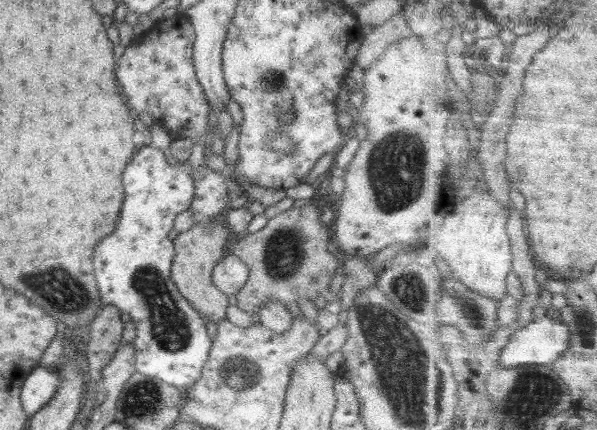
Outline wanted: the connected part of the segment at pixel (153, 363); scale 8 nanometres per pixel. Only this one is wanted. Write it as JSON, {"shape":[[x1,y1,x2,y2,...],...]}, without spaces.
{"shape":[[140,145,134,159,128,163,124,175,124,207,120,211,116,229,110,237,104,237,98,247,94,247,94,271,97,288,100,289,103,307,113,305,121,313,128,313,136,326,136,338,132,345,135,349,135,370,141,374,158,378,174,387,190,387,201,376,213,341,208,336,206,323,200,312,178,291,171,278,171,265,175,245,168,238,173,229,176,215,186,211,191,204,195,185,190,173,184,167,177,167,159,149]]}

